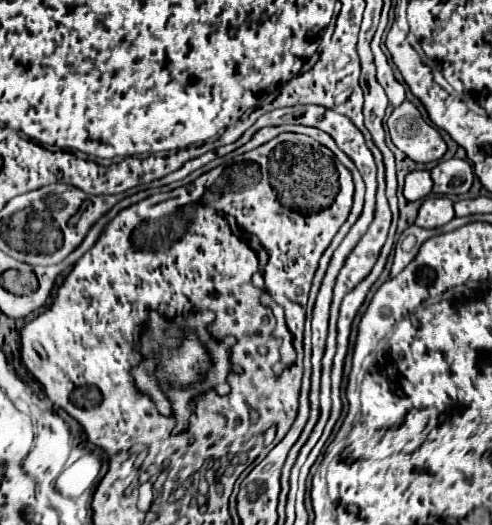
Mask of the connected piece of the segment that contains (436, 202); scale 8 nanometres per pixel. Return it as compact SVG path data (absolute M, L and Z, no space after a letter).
M427 197L423 205L419 207L419 215L415 223L423 229L435 229L445 223L449 223L455 217L453 213L453 201L449 197Z

